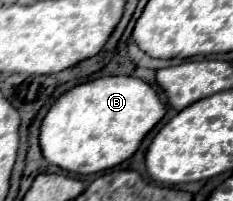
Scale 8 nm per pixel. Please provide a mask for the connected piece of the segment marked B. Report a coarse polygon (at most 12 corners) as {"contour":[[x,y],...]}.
{"contour":[[134,76],[74,86],[40,126],[66,172],[96,174],[134,156],[164,118]]}

